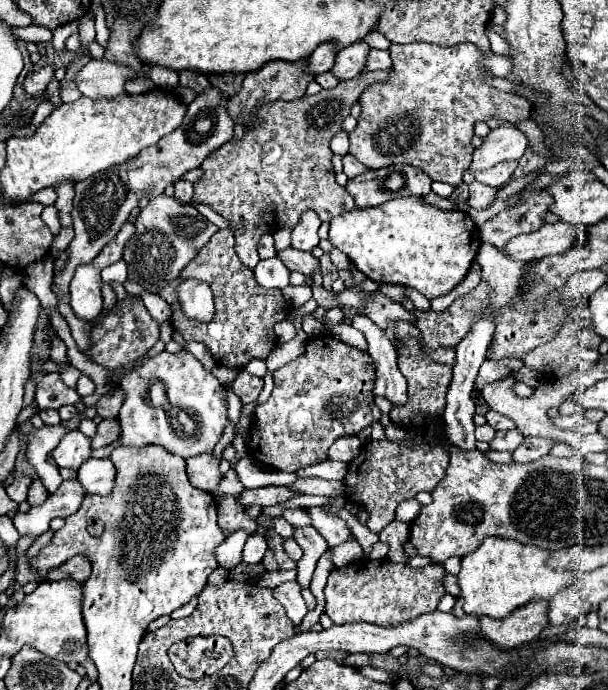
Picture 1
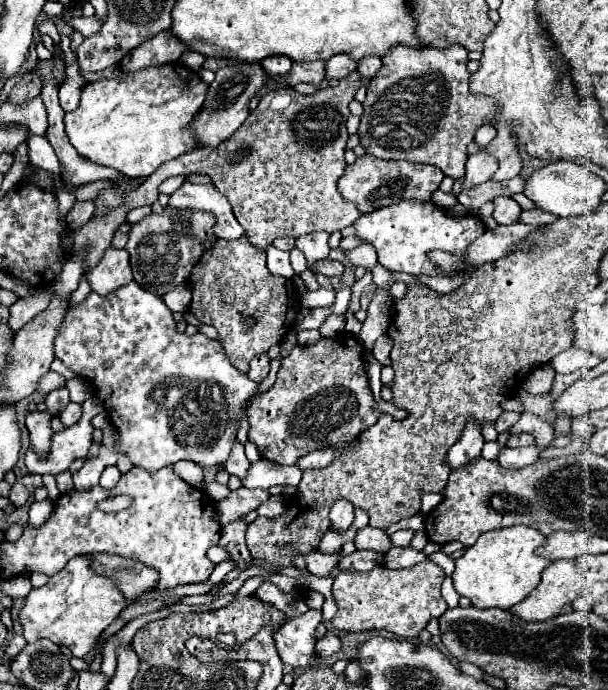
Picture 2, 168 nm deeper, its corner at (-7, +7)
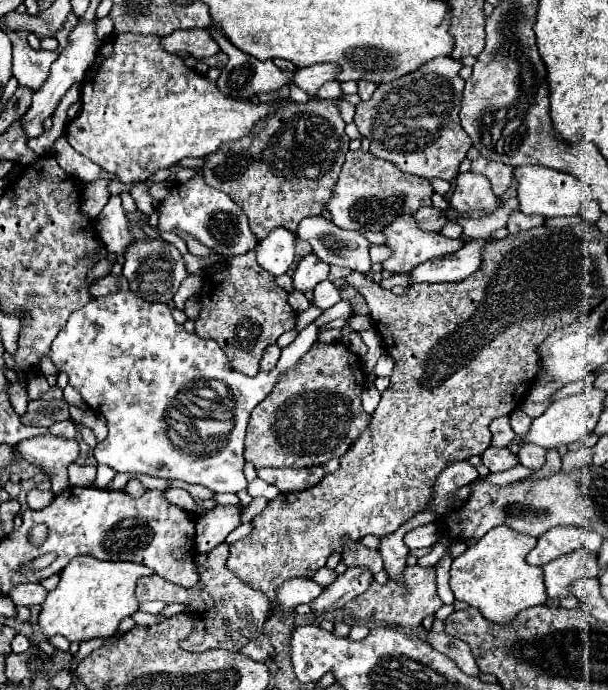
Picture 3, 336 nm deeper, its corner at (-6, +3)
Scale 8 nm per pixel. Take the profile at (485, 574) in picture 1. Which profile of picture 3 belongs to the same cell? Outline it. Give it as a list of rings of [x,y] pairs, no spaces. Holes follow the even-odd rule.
[[[505,526],[491,528],[481,540],[469,546],[461,556],[453,558],[449,570],[449,584],[457,600],[467,602],[481,610],[481,614],[495,624],[509,624],[521,610],[545,604],[543,570],[525,562],[527,552],[537,544],[537,538],[529,538]]]

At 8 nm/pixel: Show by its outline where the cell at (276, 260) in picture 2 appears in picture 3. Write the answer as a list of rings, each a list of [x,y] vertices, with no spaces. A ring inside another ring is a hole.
[[[287,228],[271,230],[269,236],[263,238],[255,248],[261,268],[265,268],[273,276],[285,274],[295,260],[295,240],[297,234]]]

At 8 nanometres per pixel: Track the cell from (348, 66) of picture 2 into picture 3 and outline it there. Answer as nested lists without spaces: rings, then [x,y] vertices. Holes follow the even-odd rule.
[[[315,64],[307,68],[297,68],[291,82],[295,82],[301,90],[305,90],[309,96],[315,96],[321,84],[337,78],[337,66],[335,64]]]

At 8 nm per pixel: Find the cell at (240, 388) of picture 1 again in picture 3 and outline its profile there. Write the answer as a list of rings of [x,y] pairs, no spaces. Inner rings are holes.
[[[271,344],[265,350],[263,358],[261,358],[261,370],[273,370],[275,364],[277,364],[277,360],[279,360],[279,352],[281,352],[281,348],[277,344]]]

